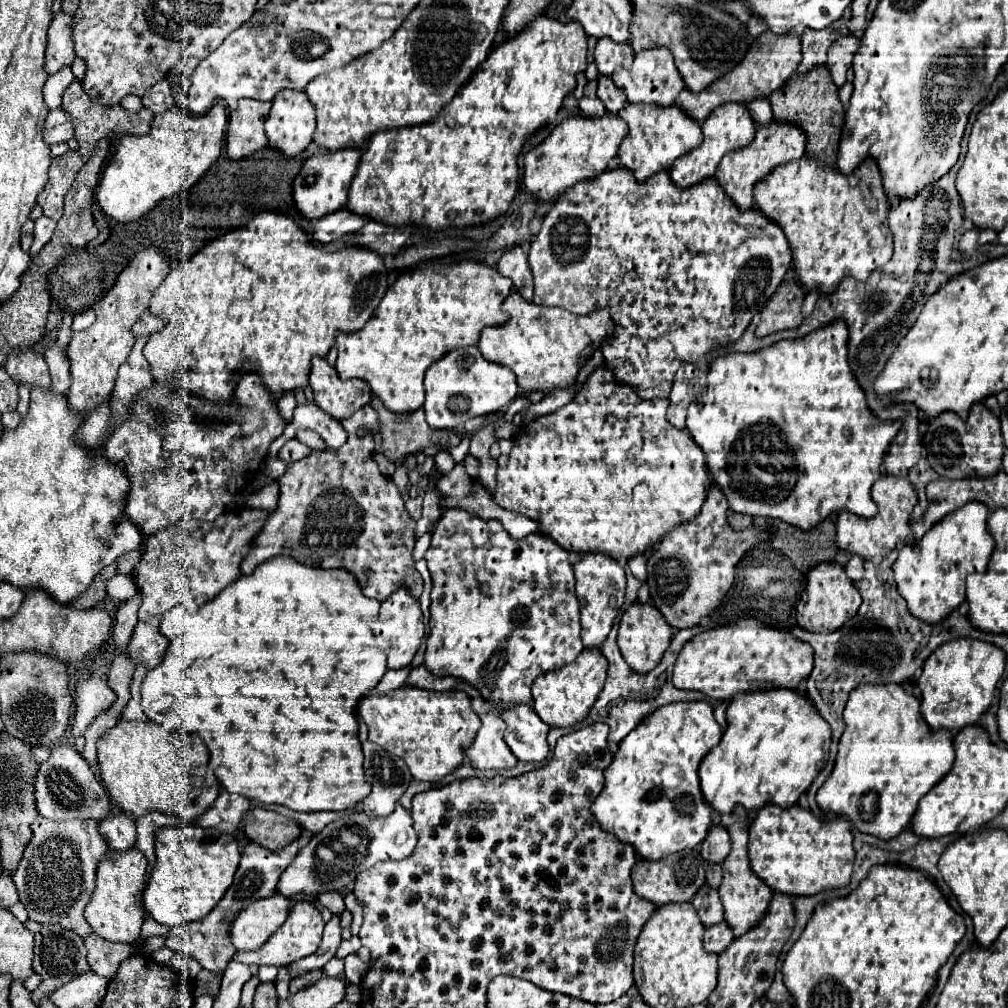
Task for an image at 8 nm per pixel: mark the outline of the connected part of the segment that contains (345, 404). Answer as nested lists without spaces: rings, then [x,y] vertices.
[[[313,358],[309,380],[315,402],[337,420],[349,418],[355,410],[371,402],[371,390],[367,382],[361,382],[361,378],[339,378],[335,366],[325,358]]]

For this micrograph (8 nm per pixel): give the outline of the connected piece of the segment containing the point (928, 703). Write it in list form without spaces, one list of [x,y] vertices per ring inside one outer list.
[[[957,638],[957,642],[945,642],[945,646],[937,648],[923,666],[923,674],[919,676],[917,684],[921,688],[921,714],[925,722],[933,728],[947,728],[951,732],[957,732],[969,724],[977,724],[979,716],[991,706],[995,688],[999,678],[1003,676],[1005,670],[1005,652],[989,642],[977,640],[977,638]]]

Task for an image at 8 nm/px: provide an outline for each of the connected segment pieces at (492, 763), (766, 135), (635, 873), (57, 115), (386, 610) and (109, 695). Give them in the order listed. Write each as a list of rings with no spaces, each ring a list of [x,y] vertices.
[[[487,712],[481,716],[483,726],[479,728],[473,744],[465,748],[465,756],[469,758],[471,766],[481,770],[501,770],[511,768],[517,764],[517,758],[509,750],[503,740],[505,722],[497,712]]]
[[[771,120],[769,124],[759,126],[755,138],[747,146],[731,150],[729,154],[723,156],[715,178],[723,186],[723,190],[733,198],[733,202],[737,202],[737,206],[745,210],[753,206],[753,184],[757,180],[769,174],[775,166],[789,160],[797,160],[803,154],[805,154],[805,132],[799,126],[793,126],[791,122]]]
[[[677,852],[669,858],[661,858],[661,862],[641,862],[639,858],[631,870],[633,888],[641,898],[653,902],[655,906],[663,906],[669,902],[691,902],[695,892],[705,884],[705,864],[707,862],[697,852]]]
[[[61,108],[51,110],[45,120],[43,134],[45,134],[45,142],[49,142],[49,146],[67,142],[69,138],[73,138],[73,126],[71,126],[69,116]]]
[[[399,586],[385,602],[381,602],[379,614],[371,620],[371,630],[377,636],[381,650],[387,654],[389,668],[403,668],[411,664],[425,634],[425,616],[421,612],[419,600],[411,596],[407,586]]]
[[[87,678],[77,686],[77,710],[75,710],[75,730],[73,736],[81,736],[87,726],[93,722],[93,718],[101,712],[105,712],[107,708],[111,708],[111,704],[115,702],[117,694],[109,688],[105,678]]]

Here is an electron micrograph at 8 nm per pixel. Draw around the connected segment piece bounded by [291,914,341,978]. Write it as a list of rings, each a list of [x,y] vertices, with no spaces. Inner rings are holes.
[[[333,914],[331,920],[327,922],[325,926],[325,932],[323,932],[323,940],[317,948],[315,954],[311,954],[309,958],[301,958],[301,962],[293,962],[291,966],[291,976],[299,976],[307,970],[313,970],[313,968],[323,968],[337,952],[339,944],[341,944],[341,924],[339,924],[339,914]]]

